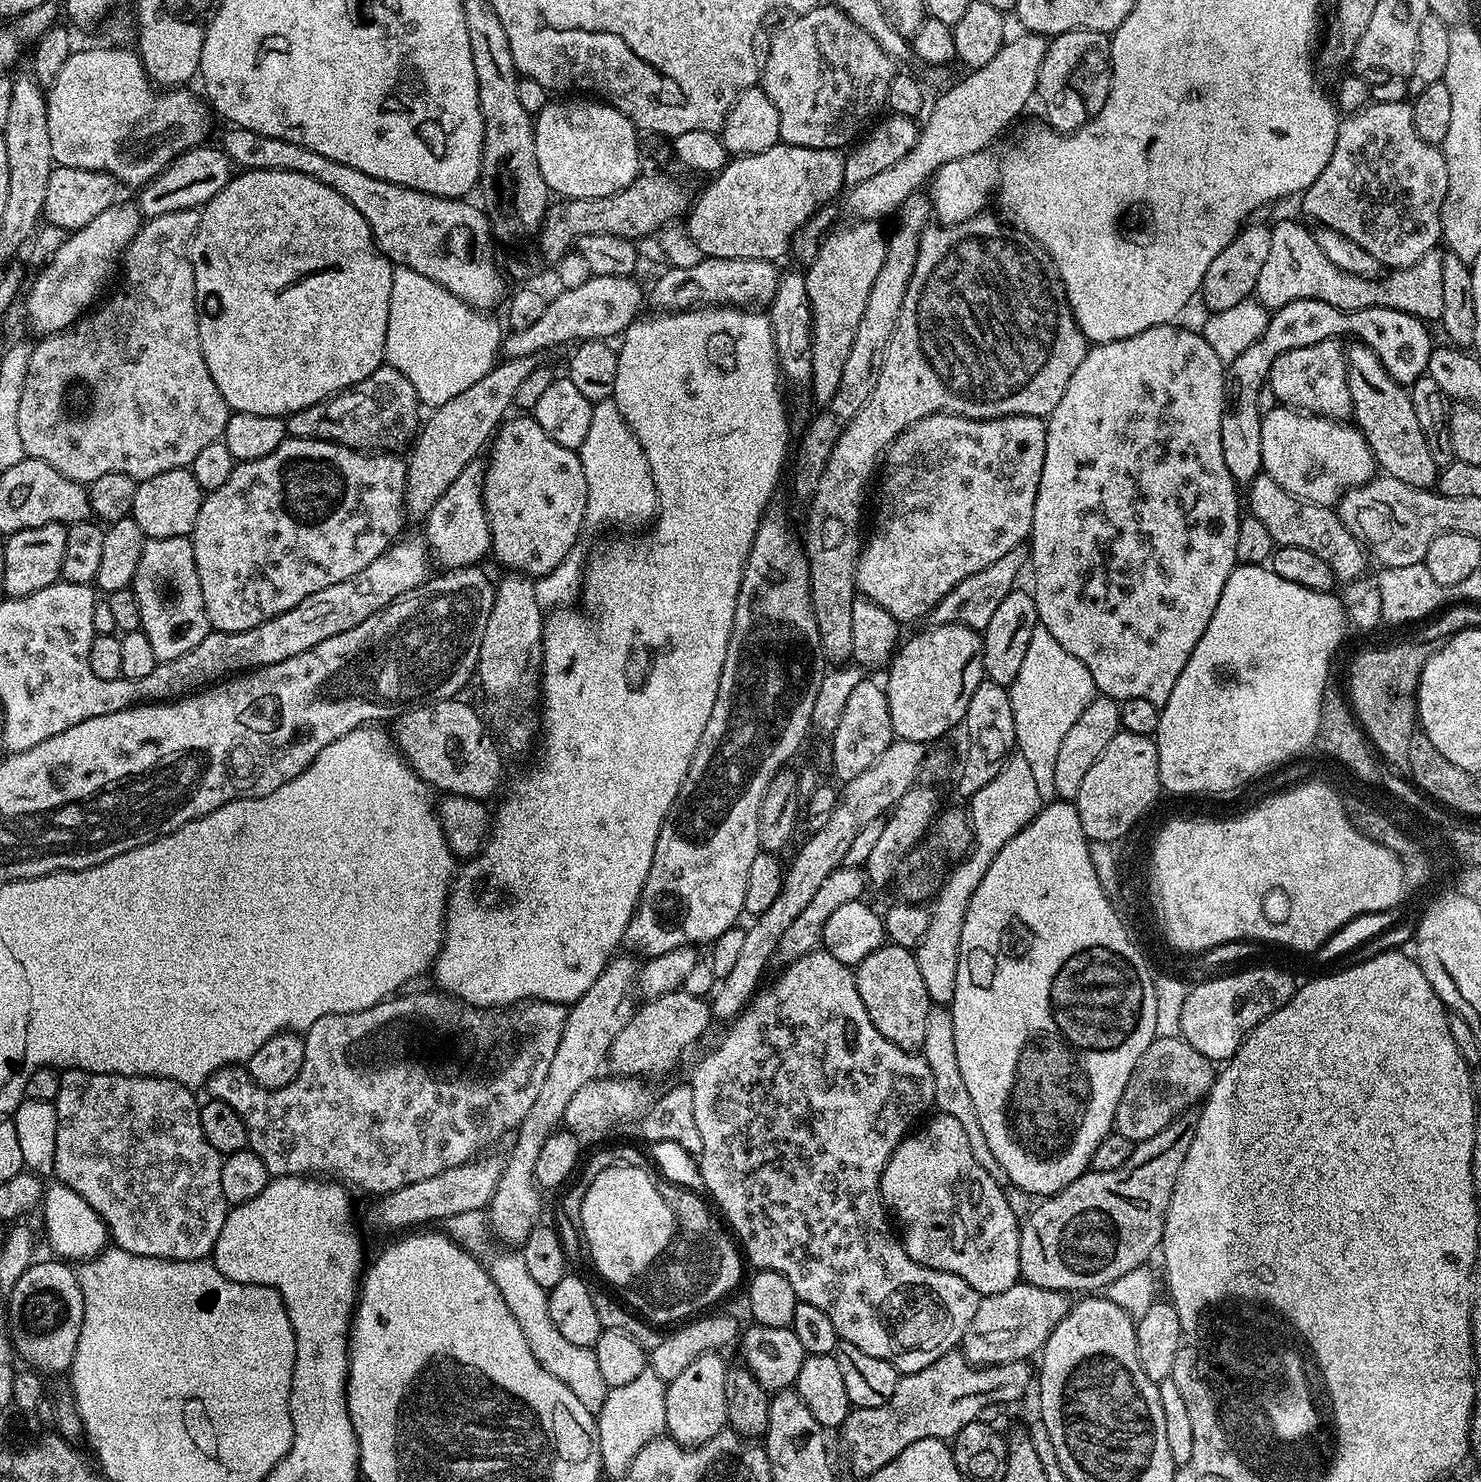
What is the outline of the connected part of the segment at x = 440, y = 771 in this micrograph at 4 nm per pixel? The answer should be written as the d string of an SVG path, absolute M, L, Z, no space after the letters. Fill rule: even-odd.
M464 698L409 708L401 716L395 717L394 743L399 748L400 755L429 788L440 794L488 802L491 796L499 797L505 787L504 760L500 757L501 749L485 717L481 716Z

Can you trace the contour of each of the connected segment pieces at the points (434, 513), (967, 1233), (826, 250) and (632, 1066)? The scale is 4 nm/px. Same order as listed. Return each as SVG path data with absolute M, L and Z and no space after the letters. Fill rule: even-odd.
M479 459L468 463L450 482L446 494L434 502L432 509L423 517L422 535L427 543L433 561L441 564L441 569L465 568L481 563L492 551L492 535L488 525L488 515L484 509L484 470Z
M940 1112L925 1128L917 1127L904 1137L894 1154L886 1162L880 1179L880 1193L884 1207L894 1217L899 1235L904 1242L906 1254L924 1268L933 1268L962 1278L971 1288L996 1290L1001 1287L1000 1252L1004 1256L1014 1252L1014 1217L1006 1202L1004 1188L974 1158L970 1141L961 1124Z
M857 219L852 223L856 224L834 229L821 242L804 278L812 307L810 391L820 406L828 404L838 390L842 366L850 354L854 334L858 334L858 322L862 322L862 310L866 310L866 298L870 298L870 286L874 286L878 270L882 270L882 258L886 256L888 245L885 229L880 229L880 220Z
M683 990L654 996L643 1003L641 1008L639 1006L632 1012L609 1048L606 1064L617 1076L645 1078L670 1071L683 1058L684 1051L707 1030L708 1023L714 1020L705 997L686 994Z

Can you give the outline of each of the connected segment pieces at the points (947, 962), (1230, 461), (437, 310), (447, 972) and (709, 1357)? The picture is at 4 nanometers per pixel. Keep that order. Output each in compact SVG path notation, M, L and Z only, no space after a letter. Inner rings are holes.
M1016 752L1009 757L989 785L982 786L981 790L969 797L968 804L972 846L957 863L961 864L949 876L947 873L943 877L930 904L926 934L914 949L918 970L922 973L922 982L926 982L928 998L938 1006L951 1005L954 998L954 986L958 978L958 950L962 942L962 922L966 922L966 906L970 906L974 890L978 890L986 870L990 870L990 862L994 862L1003 846L1037 816L1044 802L1039 797L1038 784L1032 777L1031 767L1027 765L1026 758Z
M1299 299L1287 303L1286 306L1275 309L1270 315L1266 330L1262 338L1258 338L1252 346L1238 354L1237 358L1230 360L1225 367L1223 384L1223 406L1222 406L1222 456L1225 459L1226 468L1239 485L1246 486L1261 473L1263 464L1261 462L1261 410L1258 406L1259 391L1268 381L1268 372L1272 369L1274 362L1288 350L1301 349L1304 346L1312 346L1317 342L1343 337L1351 328L1353 320L1336 306L1317 299Z
M399 266L392 269L392 285L390 286L390 318L386 322L386 346L384 359L387 367L398 370L410 378L410 386L414 386L416 397L421 405L435 410L450 398L458 398L462 390L474 386L478 378L486 378L491 368L496 367L502 352L502 331L479 308L471 308L465 300L458 299L450 290L438 286L438 282L430 282L430 278L422 278L409 268Z
M701 306L699 308L690 308L687 312L657 311L652 315L656 316L641 315L633 320L630 327L623 332L622 341L624 340L624 345L619 345L616 354L618 358L618 378L614 378L614 390L610 398L618 406L618 414L622 414L626 426L630 426L630 430L634 434L634 438L638 438L638 446L642 446L642 450L646 454L646 462L650 466L650 474L654 478L654 486L656 487L656 503L658 507L654 523L647 529L649 532L641 540L612 540L609 544L602 545L593 557L590 556L587 559L586 575L582 580L582 598L586 600L589 610L594 615L600 616L600 628L596 625L594 617L587 616L584 612L575 612L577 609L572 606L560 606L547 613L544 622L544 643L540 657L544 760L538 761L536 768L530 769L525 776L518 777L512 784L512 792L505 791L503 793L502 799L499 801L501 804L497 806L496 812L494 808L494 823L491 825L488 839L485 840L484 846L478 855L463 861L462 871L455 877L448 894L448 908L444 911L444 941L440 947L439 954L436 956L436 962L430 969L430 976L436 979L435 987L439 991L457 996L458 999L465 1000L467 1004L472 1004L476 1008L506 1008L526 1000L545 1000L546 1002L571 1006L590 990L590 986L594 985L595 980L602 974L609 961L617 955L618 949L616 947L622 944L624 940L624 934L628 929L630 918L636 912L638 898L642 894L642 886L646 886L646 874L650 874L650 862L654 862L654 846L658 842L658 834L662 830L662 822L670 810L670 806L678 798L682 782L690 770L690 762L694 758L694 750L698 750L698 742L702 738L702 730L706 730L706 722L710 719L710 710L714 710L714 702L718 694L718 682L722 678L722 662L726 662L726 646L730 642L730 630L734 626L734 606L738 606L738 590L742 582L744 564L748 561L750 546L754 542L754 534L758 530L760 521L766 515L764 507L771 502L772 495L775 494L776 487L780 484L780 475L783 472L785 475L786 472L786 459L790 454L790 444L788 448L788 408L784 405L784 392L780 389L782 377L780 375L780 367L776 361L772 324L769 322L767 315L763 311L749 310L744 306Z
M719 1351L707 1352L678 1378L667 1381L666 1384L666 1432L673 1440L677 1440L683 1448L697 1448L706 1443L714 1434L725 1431L728 1422L728 1403L726 1402L726 1374L729 1365Z

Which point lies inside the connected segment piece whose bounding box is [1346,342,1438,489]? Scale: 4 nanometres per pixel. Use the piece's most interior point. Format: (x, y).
(1382, 409)

